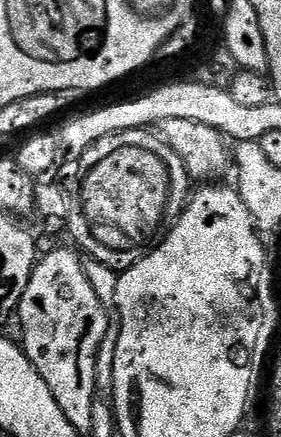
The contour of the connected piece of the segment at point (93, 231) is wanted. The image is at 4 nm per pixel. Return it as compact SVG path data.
M147 128L142 129L126 129L118 133L111 134L107 137L103 137L96 145L92 145L84 152L82 158L83 164L92 165L88 169L88 174L84 177L84 182L80 185L80 197L78 193L78 205L84 208L84 221L88 224L88 229L76 229L72 233L72 237L81 245L79 248L83 250L91 260L100 261L104 265L108 265L111 269L117 271L123 271L129 269L134 263L138 263L140 258L145 257L148 253L151 253L156 248L158 242L161 240L162 233L159 233L159 229L163 230L165 227L171 227L176 224L176 221L184 213L184 207L190 200L190 178L186 167L182 163L182 159L178 159L178 155L174 155L174 151L166 144L160 136L155 132L149 131Z

